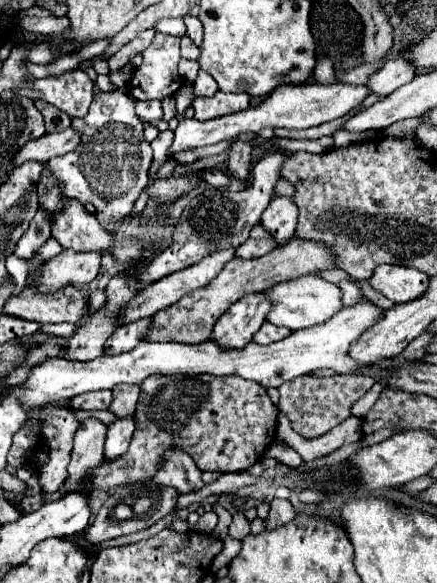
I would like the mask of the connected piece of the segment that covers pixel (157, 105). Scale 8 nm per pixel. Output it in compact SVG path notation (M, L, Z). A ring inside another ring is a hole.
M137 101L135 113L137 113L137 117L139 117L143 123L159 121L159 119L163 117L161 101Z

